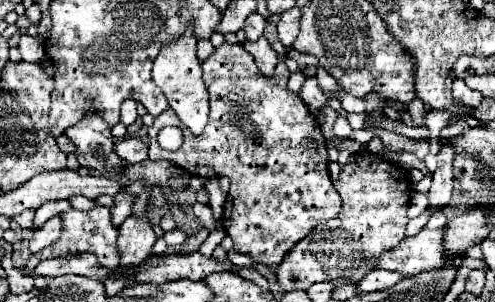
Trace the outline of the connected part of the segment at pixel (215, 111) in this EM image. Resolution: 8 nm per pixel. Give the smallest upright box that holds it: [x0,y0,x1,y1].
[149,42,343,264]

